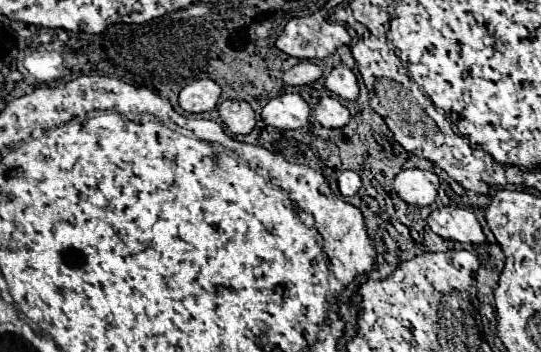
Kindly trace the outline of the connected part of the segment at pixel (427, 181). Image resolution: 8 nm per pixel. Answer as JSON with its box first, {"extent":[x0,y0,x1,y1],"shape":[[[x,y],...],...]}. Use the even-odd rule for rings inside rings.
{"extent":[395,169,439,205],"shape":[[[407,169],[395,177],[395,191],[397,195],[409,205],[435,205],[439,177],[431,171],[421,169]]]}

